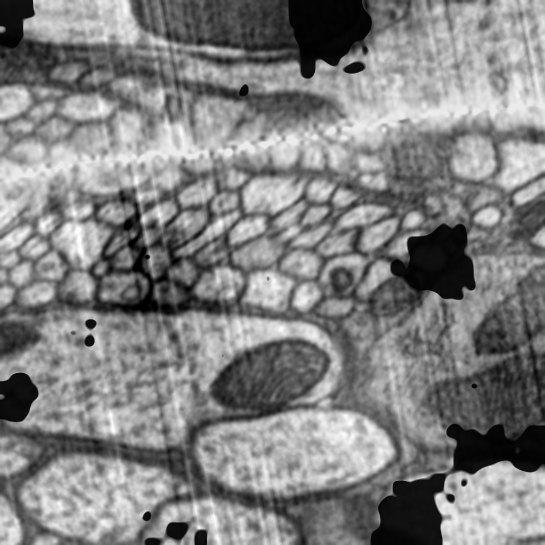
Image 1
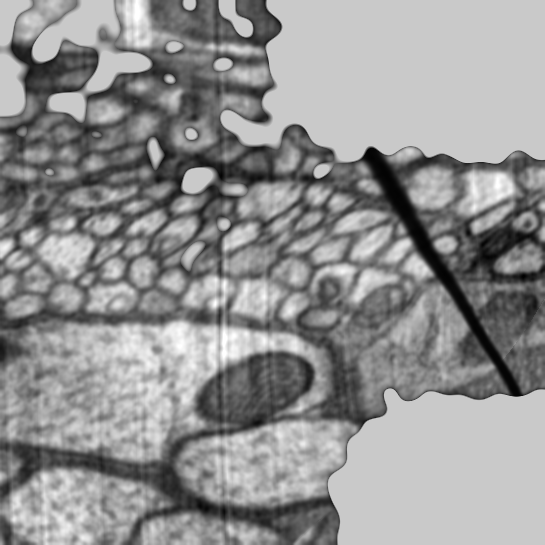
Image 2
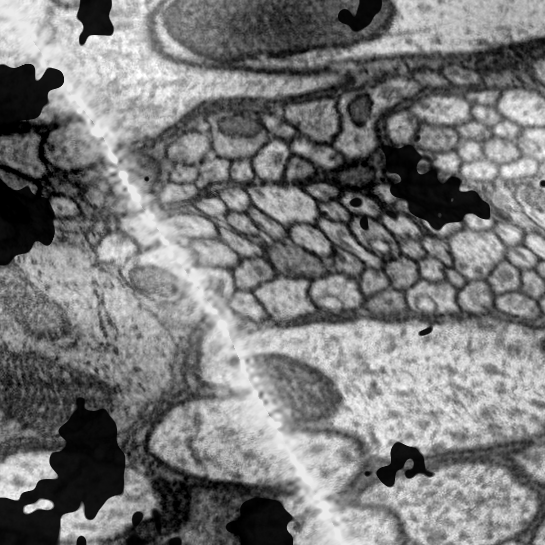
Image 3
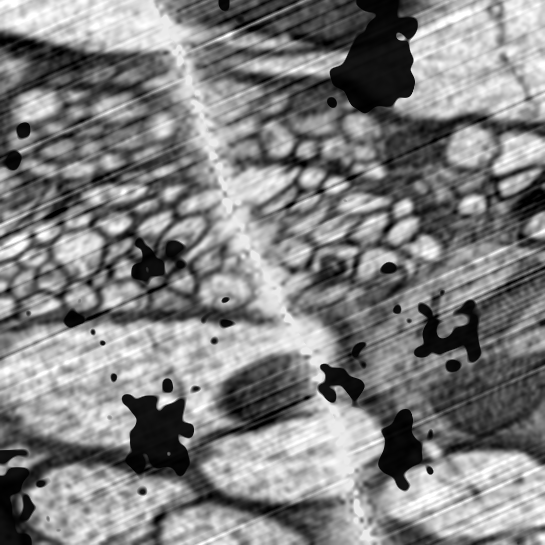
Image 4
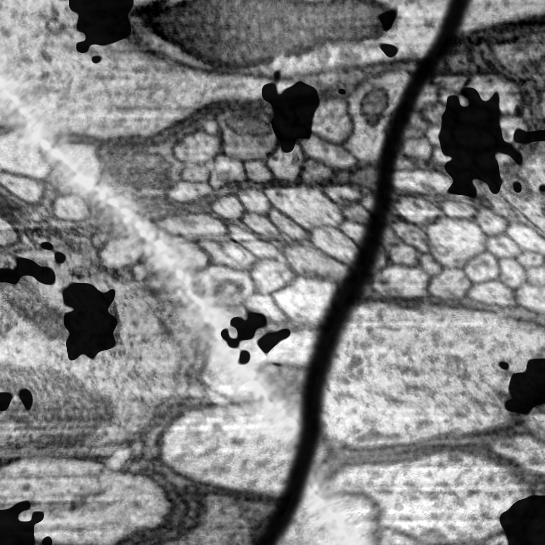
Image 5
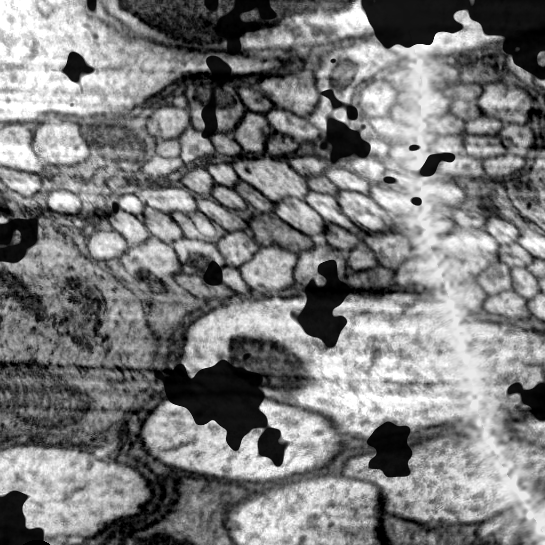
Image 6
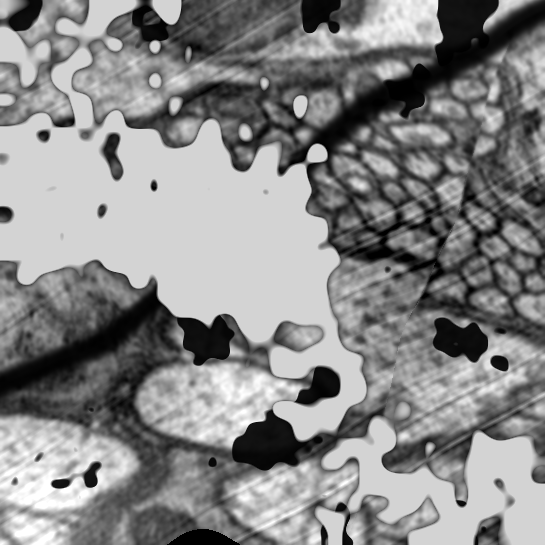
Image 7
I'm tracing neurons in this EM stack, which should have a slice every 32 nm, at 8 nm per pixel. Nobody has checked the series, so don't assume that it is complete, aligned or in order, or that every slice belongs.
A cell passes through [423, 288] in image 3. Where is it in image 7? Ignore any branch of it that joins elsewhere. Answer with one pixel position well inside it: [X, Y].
[419, 243]

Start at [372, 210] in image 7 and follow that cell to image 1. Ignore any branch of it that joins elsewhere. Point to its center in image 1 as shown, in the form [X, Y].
[156, 261]

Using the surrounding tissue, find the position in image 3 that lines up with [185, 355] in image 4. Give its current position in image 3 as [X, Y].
[369, 355]

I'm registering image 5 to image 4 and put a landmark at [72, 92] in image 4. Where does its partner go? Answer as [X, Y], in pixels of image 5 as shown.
[459, 80]

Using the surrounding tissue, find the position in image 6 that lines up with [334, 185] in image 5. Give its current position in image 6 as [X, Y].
[302, 159]

